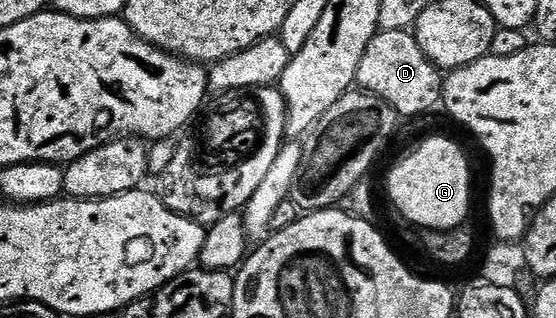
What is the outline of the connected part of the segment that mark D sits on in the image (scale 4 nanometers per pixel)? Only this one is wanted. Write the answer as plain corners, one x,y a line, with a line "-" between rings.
407,29
380,30
375,34
358,64
355,85
393,106
401,119
416,118
426,113
442,98
441,71
422,52
415,37

